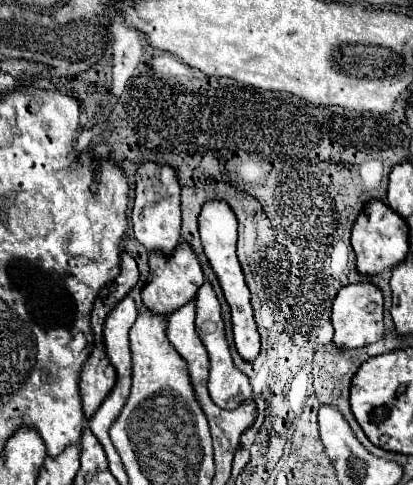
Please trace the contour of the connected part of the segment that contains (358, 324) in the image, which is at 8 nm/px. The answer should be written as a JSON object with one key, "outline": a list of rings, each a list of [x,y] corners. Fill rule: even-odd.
{"outline":[[[355,283],[349,287],[339,289],[335,301],[333,301],[333,313],[331,323],[335,329],[333,343],[337,349],[357,349],[367,347],[383,337],[383,295],[381,291],[371,283]],[[375,303],[375,311],[367,313],[367,305]]]}

